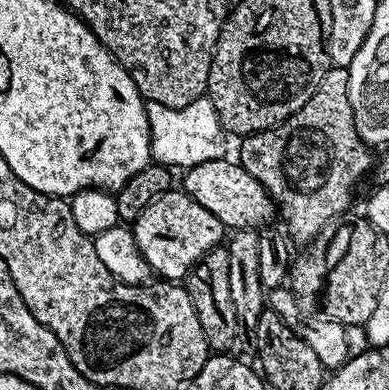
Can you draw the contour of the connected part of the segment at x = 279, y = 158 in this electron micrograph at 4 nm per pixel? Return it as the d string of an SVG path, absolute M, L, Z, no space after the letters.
M331 66L324 73L324 81L316 85L316 93L292 117L272 133L247 135L239 142L237 162L264 185L277 214L286 222L285 234L295 244L313 243L335 220L345 216L358 182L372 171L371 148L356 131L352 101L348 101L349 76L347 68Z

